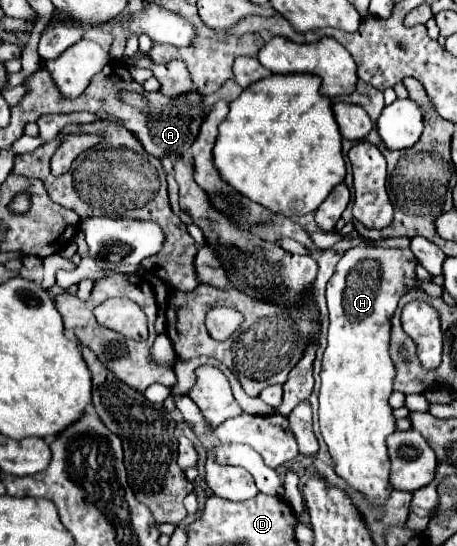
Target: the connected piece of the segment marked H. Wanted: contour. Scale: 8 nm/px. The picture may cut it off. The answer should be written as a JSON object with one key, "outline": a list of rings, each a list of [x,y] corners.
{"outline":[[[364,244],[342,256],[326,288],[330,328],[320,372],[320,432],[328,444],[334,472],[374,506],[386,504],[390,496],[390,460],[386,438],[396,430],[396,420],[392,416],[392,408],[388,406],[396,375],[388,356],[390,318],[398,300],[416,280],[414,266],[416,258],[410,248],[390,250]]]}

